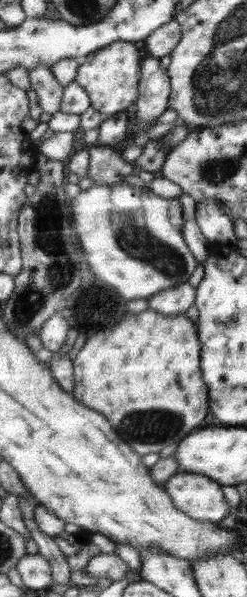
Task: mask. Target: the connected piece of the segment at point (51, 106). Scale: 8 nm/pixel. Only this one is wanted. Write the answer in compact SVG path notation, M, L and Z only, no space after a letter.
M36 66L29 70L31 87L37 94L40 108L50 116L60 110L63 86L54 78L50 66Z

